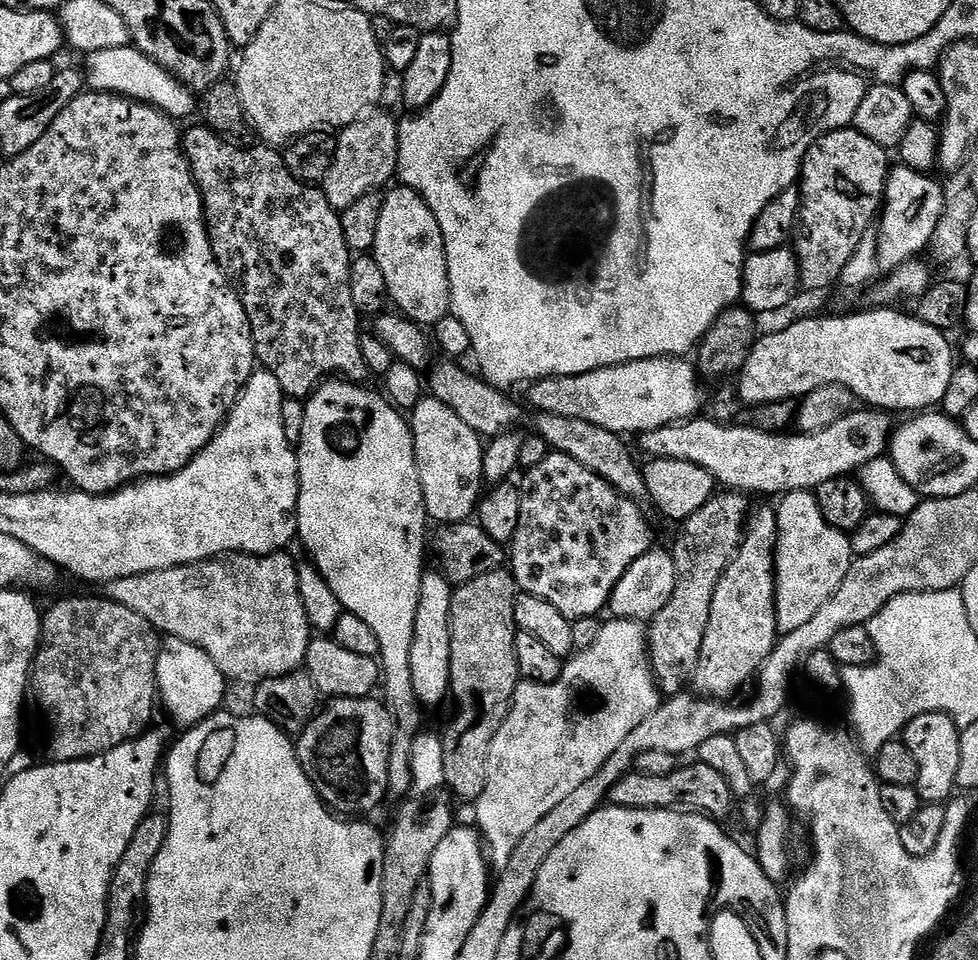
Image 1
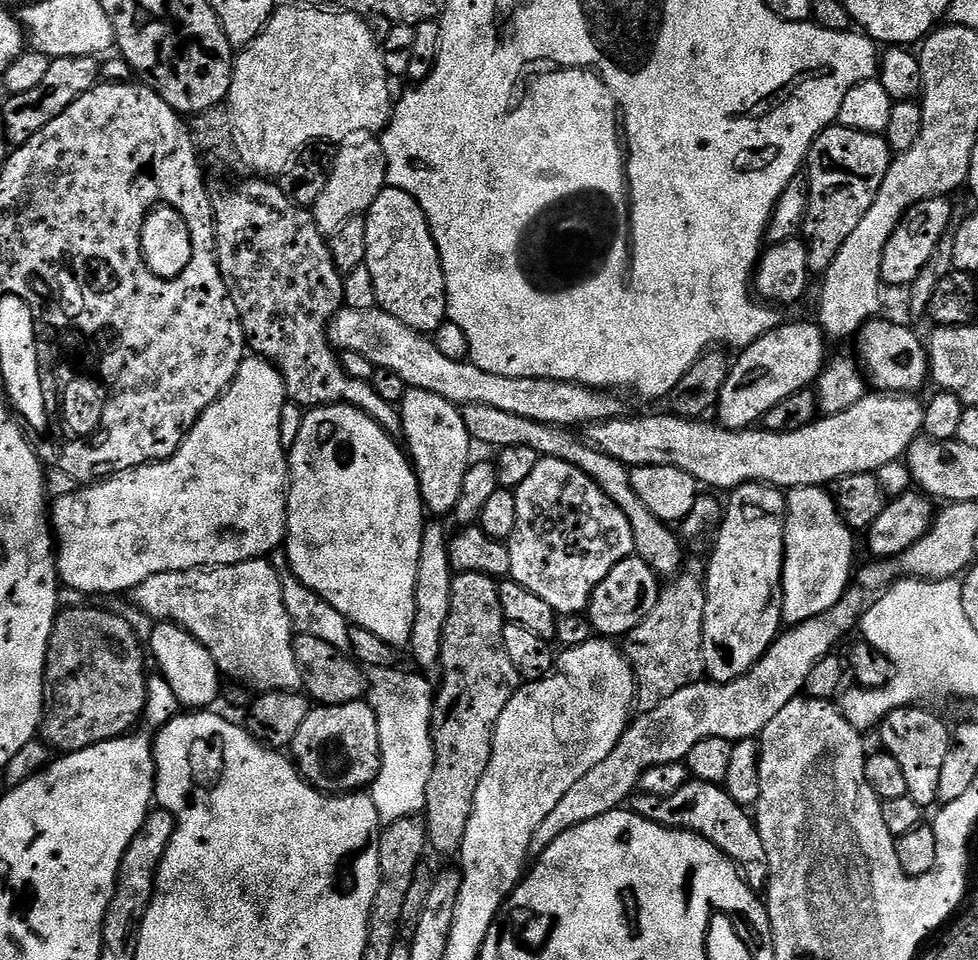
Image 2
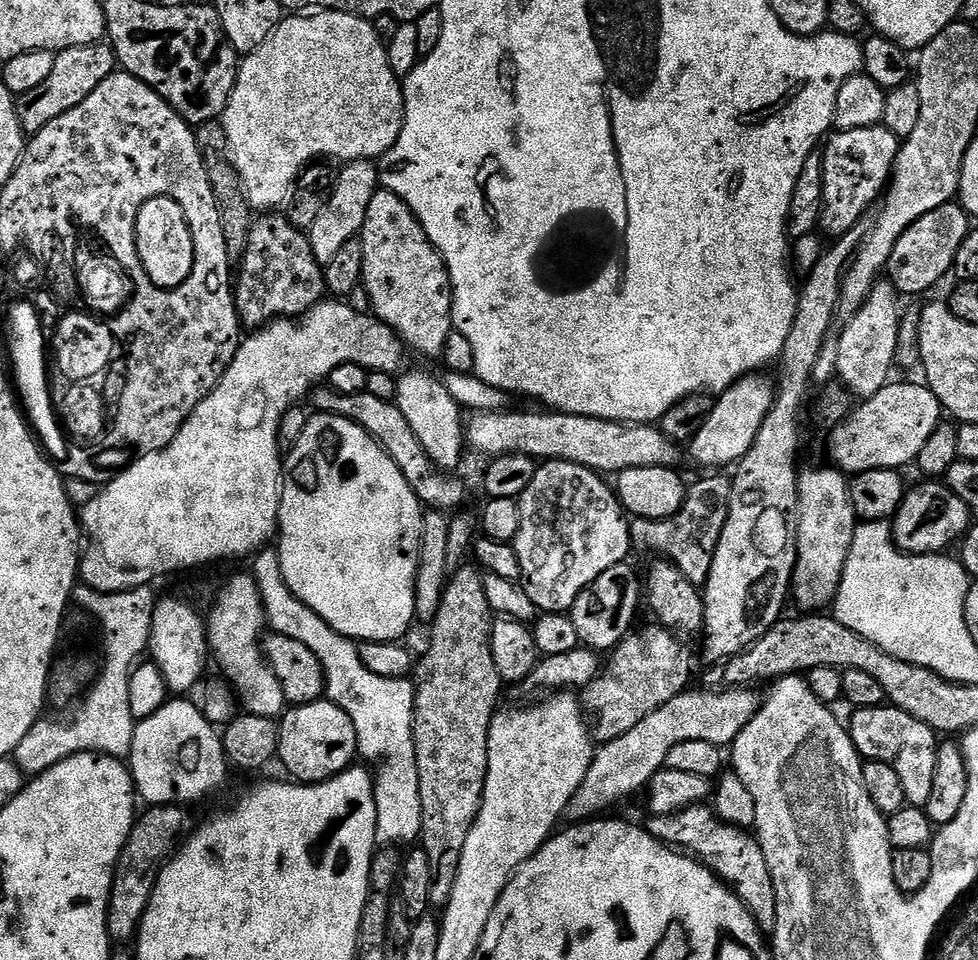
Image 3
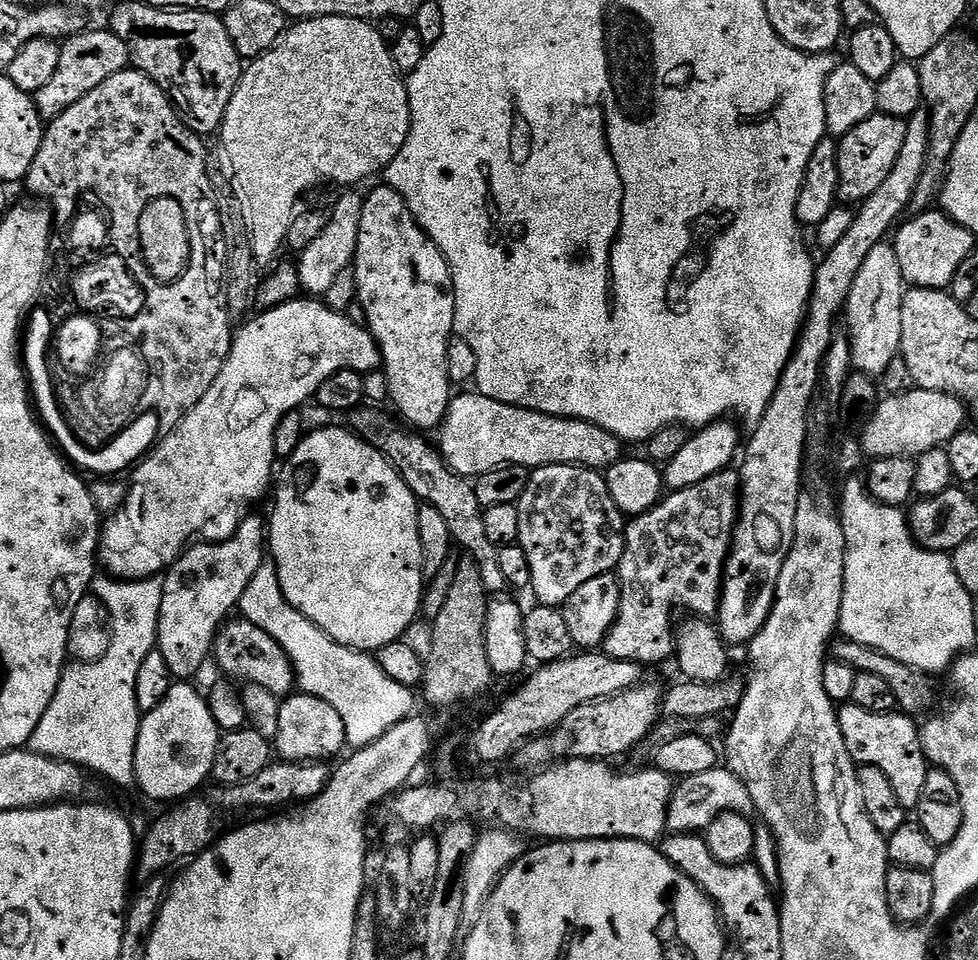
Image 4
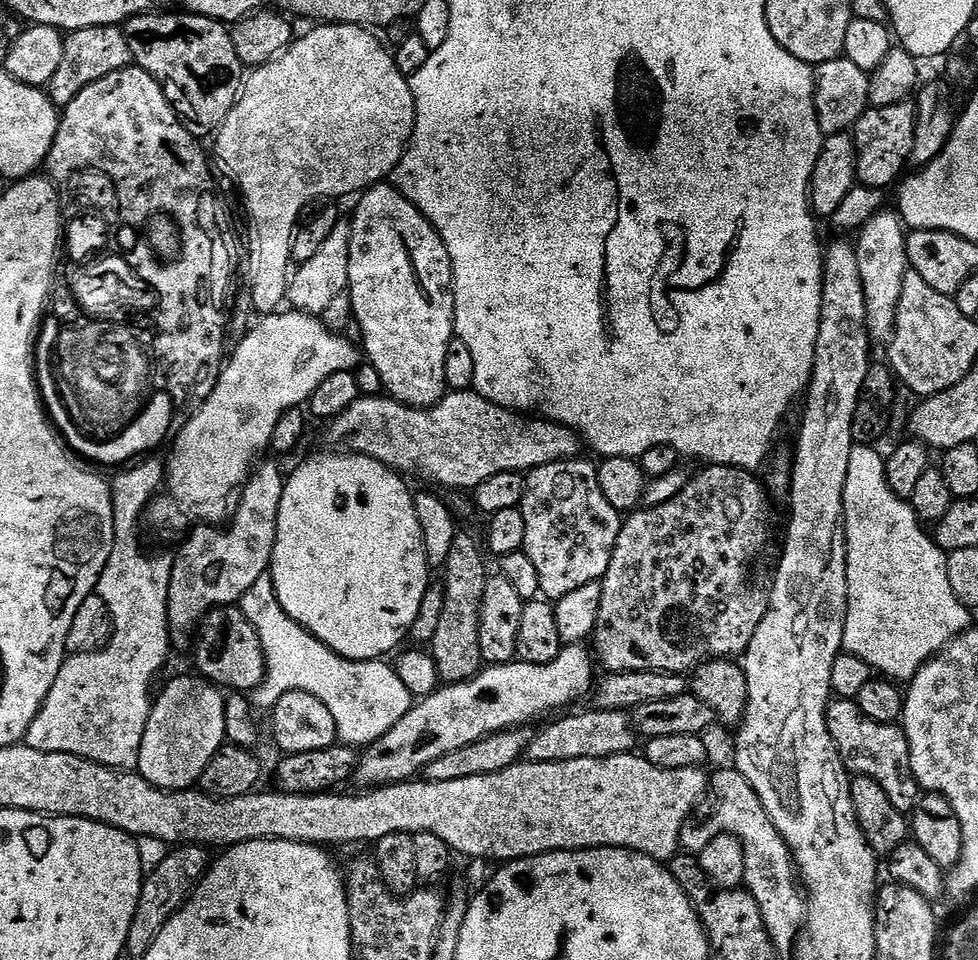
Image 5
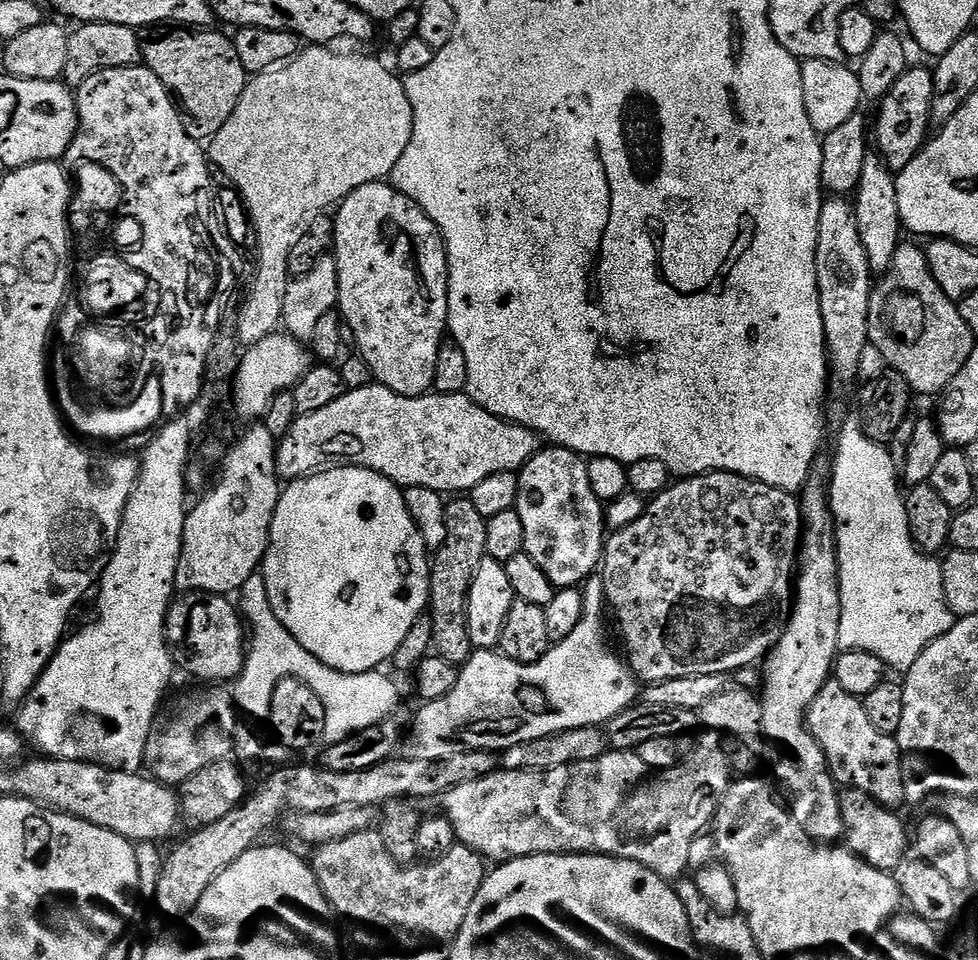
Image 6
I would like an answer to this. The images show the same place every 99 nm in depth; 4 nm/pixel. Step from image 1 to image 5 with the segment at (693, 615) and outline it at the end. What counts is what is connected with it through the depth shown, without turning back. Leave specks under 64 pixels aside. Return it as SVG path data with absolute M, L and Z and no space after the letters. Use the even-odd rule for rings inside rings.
M576 712L573 716L564 716L561 720L556 720L553 724L548 724L544 729L533 731L532 740L526 749L526 756L533 764L545 764L546 762L562 762L563 760L573 760L574 758L606 758L607 756L617 756L623 752L632 752L638 737L632 727L632 722L628 712Z

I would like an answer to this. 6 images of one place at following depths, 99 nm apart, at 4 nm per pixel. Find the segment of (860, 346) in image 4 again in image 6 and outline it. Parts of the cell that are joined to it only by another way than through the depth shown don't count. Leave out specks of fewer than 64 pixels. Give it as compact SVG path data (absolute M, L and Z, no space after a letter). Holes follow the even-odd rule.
M870 154L862 166L860 185L854 193L854 211L858 232L862 234L862 244L866 246L866 258L870 262L872 271L876 274L884 274L891 268L894 254L900 249L902 225L898 214L896 176L893 169L889 168L879 155Z

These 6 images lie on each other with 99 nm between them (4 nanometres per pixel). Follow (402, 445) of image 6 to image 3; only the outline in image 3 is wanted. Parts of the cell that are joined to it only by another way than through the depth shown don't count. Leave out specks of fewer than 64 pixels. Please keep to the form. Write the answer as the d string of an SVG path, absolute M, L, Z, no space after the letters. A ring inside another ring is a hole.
M544 410L540 412L478 412L466 424L466 440L480 452L485 452L485 457L491 458L521 452L541 461L569 460L583 468L588 468L597 474L612 472L619 474L622 470L634 470L638 466L662 466L663 468L676 468L679 465L682 448L677 441L671 440L656 424L627 424L606 418L590 418L589 416L567 416L565 412Z

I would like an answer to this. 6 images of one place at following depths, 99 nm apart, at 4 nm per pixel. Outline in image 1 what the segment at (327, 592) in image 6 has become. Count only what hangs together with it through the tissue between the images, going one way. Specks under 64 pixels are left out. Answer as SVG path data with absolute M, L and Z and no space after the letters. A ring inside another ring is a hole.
M329 378L308 397L304 409L306 410L306 423L302 426L302 438L296 448L296 461L298 462L298 522L296 534L299 543L304 543L308 551L307 559L315 564L316 569L322 574L326 586L334 590L334 598L338 598L341 609L353 612L366 626L374 630L380 643L379 659L382 661L382 693L387 707L394 717L394 735L392 749L390 750L390 770L388 771L388 787L393 793L408 792L412 786L412 741L416 739L421 729L420 712L422 705L414 694L414 678L410 678L410 642L414 642L414 614L418 614L418 590L426 571L424 565L424 531L430 527L428 511L422 498L422 482L418 478L418 466L414 458L414 438L409 421L401 409L395 408L379 391L371 392L364 384L350 384L343 378Z

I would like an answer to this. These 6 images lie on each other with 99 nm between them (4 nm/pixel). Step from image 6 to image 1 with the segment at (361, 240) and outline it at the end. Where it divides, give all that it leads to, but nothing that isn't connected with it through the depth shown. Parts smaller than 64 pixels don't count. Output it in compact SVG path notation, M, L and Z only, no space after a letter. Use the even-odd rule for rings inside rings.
M403 186L395 187L389 187L383 193L382 214L378 217L378 234L374 237L371 255L375 256L378 266L382 269L382 274L386 278L388 298L394 308L396 304L395 311L409 320L416 321L421 326L434 326L442 318L446 318L452 310L450 278L448 277L442 226L438 226L438 218L434 218L434 210L430 210L430 206L426 206L426 202L414 189ZM430 394L410 412L410 427L414 438L414 458L418 478L422 482L422 498L429 521L437 525L462 524L475 517L480 497L486 488L483 476L485 441L450 406L442 406Z

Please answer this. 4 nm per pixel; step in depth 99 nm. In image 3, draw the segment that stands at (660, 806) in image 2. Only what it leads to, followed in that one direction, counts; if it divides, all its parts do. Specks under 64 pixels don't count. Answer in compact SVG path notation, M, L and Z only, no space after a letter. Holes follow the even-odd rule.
M704 802L689 804L688 807L679 808L670 814L649 815L647 819L648 833L654 839L669 848L683 850L699 860L736 893L736 897L747 906L752 917L760 925L761 932L770 934L774 931L778 914L774 882L766 866L766 854L762 854L762 846L751 831L728 824L717 814L715 807Z

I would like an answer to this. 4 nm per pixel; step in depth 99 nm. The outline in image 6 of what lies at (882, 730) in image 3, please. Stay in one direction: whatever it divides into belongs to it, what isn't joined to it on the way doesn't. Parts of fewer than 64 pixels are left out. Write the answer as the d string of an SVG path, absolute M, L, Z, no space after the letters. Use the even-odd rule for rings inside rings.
M829 679L809 706L806 719L808 728L811 729L816 741L822 746L828 758L828 769L832 771L832 777L836 780L837 785L844 788L866 790L866 794L873 796L885 808L896 810L899 809L900 803L905 803L906 781L901 741L895 735L878 730L878 726L874 726L874 722L870 722L870 714L866 714L864 701L861 697L847 692L836 679Z

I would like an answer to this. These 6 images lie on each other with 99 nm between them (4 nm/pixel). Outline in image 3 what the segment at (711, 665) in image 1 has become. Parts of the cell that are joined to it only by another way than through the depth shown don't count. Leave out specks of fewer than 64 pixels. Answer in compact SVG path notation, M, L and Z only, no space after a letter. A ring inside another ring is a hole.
M861 222L855 224L850 231L841 236L835 237L823 249L821 256L818 258L817 265L803 277L798 288L796 297L796 313L794 314L794 326L790 326L790 334L784 343L784 351L778 357L778 365L780 364L780 380L778 376L778 387L775 389L772 397L772 405L766 414L766 418L762 422L762 430L758 430L758 438L754 438L754 446L750 446L750 450L735 465L734 471L736 476L731 477L732 493L730 494L730 502L728 503L728 517L726 518L726 526L720 535L720 541L716 544L716 552L712 555L712 565L710 566L710 574L708 581L702 585L702 595L704 598L704 630L702 639L704 639L704 656L708 662L723 662L730 660L740 652L745 652L754 642L758 642L758 638L762 638L771 628L781 619L780 611L784 608L784 599L789 599L790 589L792 587L792 572L796 568L796 542L794 539L794 516L796 511L796 478L798 475L798 467L796 468L796 451L800 448L800 407L804 404L804 395L807 394L808 388L812 384L812 371L814 370L814 358L818 358L818 350L822 348L822 342L828 337L828 333L833 331L835 321L838 316L840 307L840 287L844 281L844 272L848 269L853 258L856 257L856 251L860 249L860 244L864 241L865 234L868 233L869 225Z

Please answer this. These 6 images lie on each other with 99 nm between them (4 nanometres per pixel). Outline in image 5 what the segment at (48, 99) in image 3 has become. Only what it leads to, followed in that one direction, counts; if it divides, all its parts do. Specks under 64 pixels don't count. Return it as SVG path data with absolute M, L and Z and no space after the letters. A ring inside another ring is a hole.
M94 26L90 30L67 33L64 37L62 63L46 86L48 97L57 109L62 110L70 102L74 102L74 98L78 98L78 94L82 94L86 86L98 82L98 78L106 78L106 74L127 68L132 63L130 42L124 36L123 27Z

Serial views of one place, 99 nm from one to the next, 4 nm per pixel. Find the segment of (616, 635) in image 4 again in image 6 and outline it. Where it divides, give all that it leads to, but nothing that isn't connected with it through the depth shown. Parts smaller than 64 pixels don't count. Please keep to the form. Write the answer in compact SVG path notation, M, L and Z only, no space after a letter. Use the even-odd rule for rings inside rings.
M706 472L703 476L680 478L657 496L651 497L648 508L638 522L617 528L607 537L602 561L604 598L611 615L613 612L620 623L620 636L624 639L623 655L628 667L641 681L657 684L670 678L690 678L690 674L735 674L739 668L751 668L763 661L779 642L788 619L792 617L794 581L798 576L798 553L803 531L804 511L800 509L800 500L793 493L733 472Z

